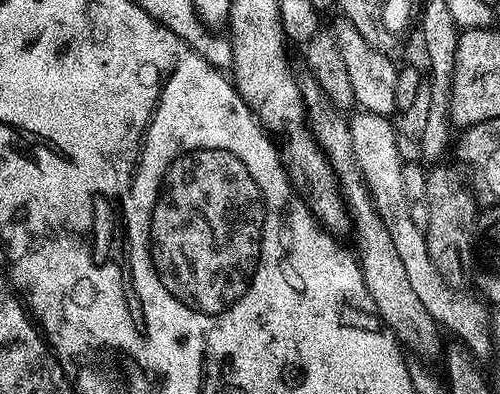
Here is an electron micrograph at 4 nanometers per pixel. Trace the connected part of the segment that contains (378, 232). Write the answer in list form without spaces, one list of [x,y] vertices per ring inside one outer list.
[[[306,77],[304,80],[302,78],[299,88],[305,102],[309,133],[325,155],[332,176],[336,179],[337,188],[341,191],[341,200],[345,202],[345,213],[349,216],[349,227],[351,232],[353,231],[354,244],[352,243],[352,246],[355,248],[357,261],[361,265],[367,293],[371,293],[372,310],[380,315],[385,326],[406,348],[437,346],[440,348],[443,339],[437,336],[439,334],[437,323],[431,317],[431,313],[423,309],[423,301],[415,297],[415,289],[411,289],[411,281],[407,281],[403,261],[395,250],[395,244],[391,242],[391,233],[387,233],[387,225],[383,225],[383,217],[379,217],[373,198],[369,196],[369,187],[361,175],[361,169],[351,145],[349,119],[325,96],[316,79]]]

